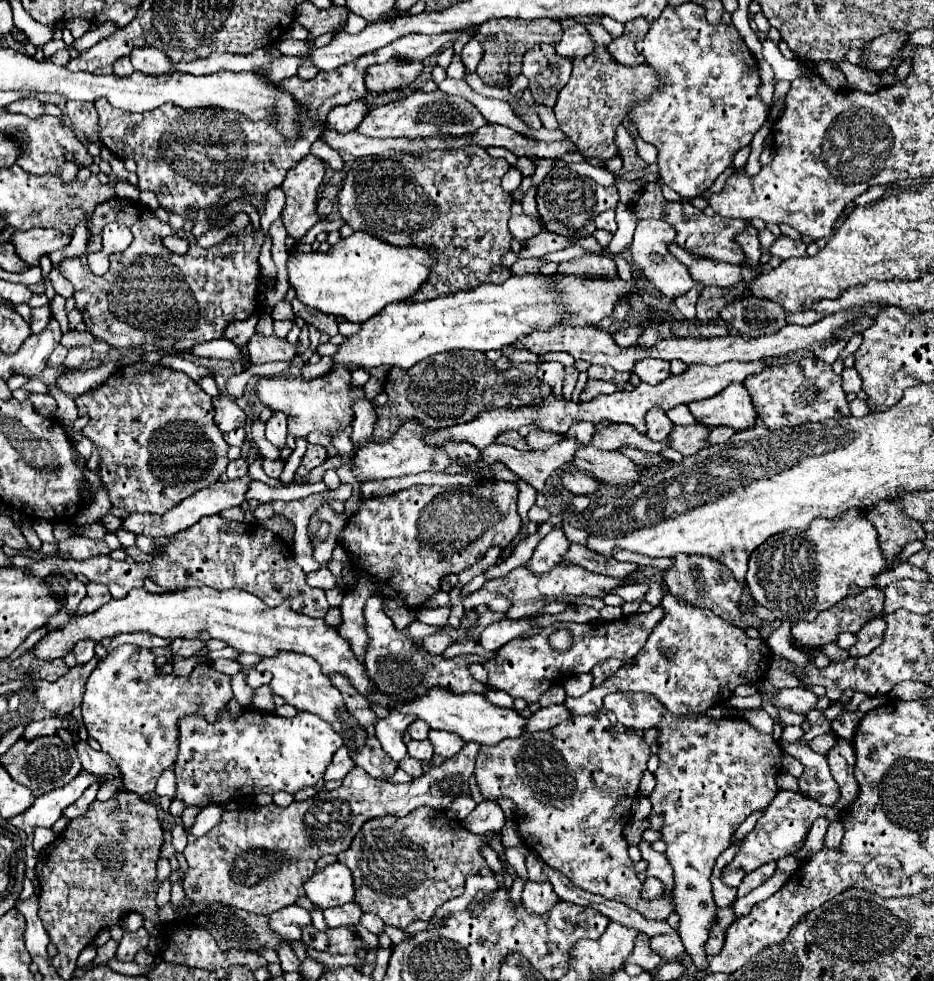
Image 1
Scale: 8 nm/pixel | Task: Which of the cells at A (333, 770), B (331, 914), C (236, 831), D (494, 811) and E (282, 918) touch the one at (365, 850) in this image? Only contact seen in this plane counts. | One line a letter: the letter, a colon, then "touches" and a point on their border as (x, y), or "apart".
A: apart
B: touches (358, 906)
C: touches (388, 815)
D: touches (478, 833)
E: apart

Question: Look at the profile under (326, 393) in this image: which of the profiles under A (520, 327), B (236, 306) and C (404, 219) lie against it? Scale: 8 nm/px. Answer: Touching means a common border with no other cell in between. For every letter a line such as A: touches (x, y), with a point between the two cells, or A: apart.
A: touches (338, 369)
B: apart
C: apart

